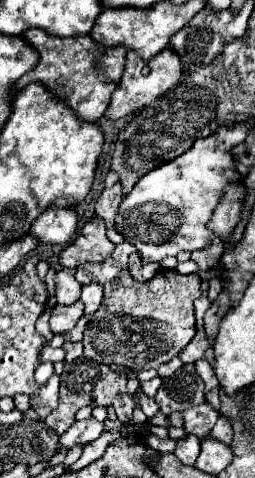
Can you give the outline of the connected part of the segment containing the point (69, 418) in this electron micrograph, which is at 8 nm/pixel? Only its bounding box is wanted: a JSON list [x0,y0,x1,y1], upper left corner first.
[45,358,135,434]

